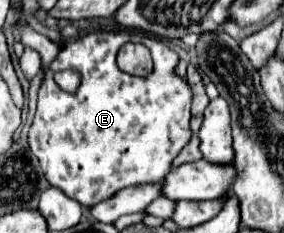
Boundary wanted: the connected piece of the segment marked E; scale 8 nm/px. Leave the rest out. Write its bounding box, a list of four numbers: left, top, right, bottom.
[29,31,193,207]

